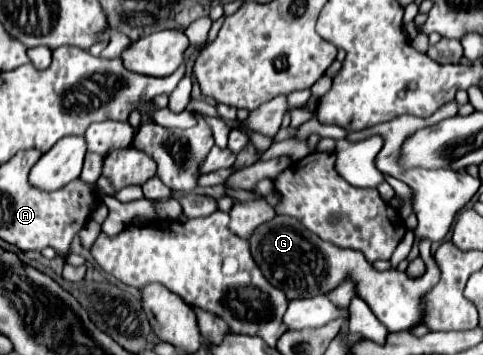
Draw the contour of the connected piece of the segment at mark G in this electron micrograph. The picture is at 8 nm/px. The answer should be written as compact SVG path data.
M275 215L269 223L263 223L261 227L257 227L255 233L251 235L249 245L251 245L251 255L255 263L261 267L263 275L275 287L279 287L287 295L287 299L325 295L331 289L335 289L347 275L351 275L359 297L365 299L373 315L391 333L411 331L413 327L423 323L425 319L423 297L439 281L439 267L433 259L431 243L427 241L421 245L421 257L427 265L427 271L421 277L409 277L407 273L399 273L393 269L379 273L371 267L371 263L365 261L363 253L333 247L331 243L307 231L297 219L291 219L287 215Z

